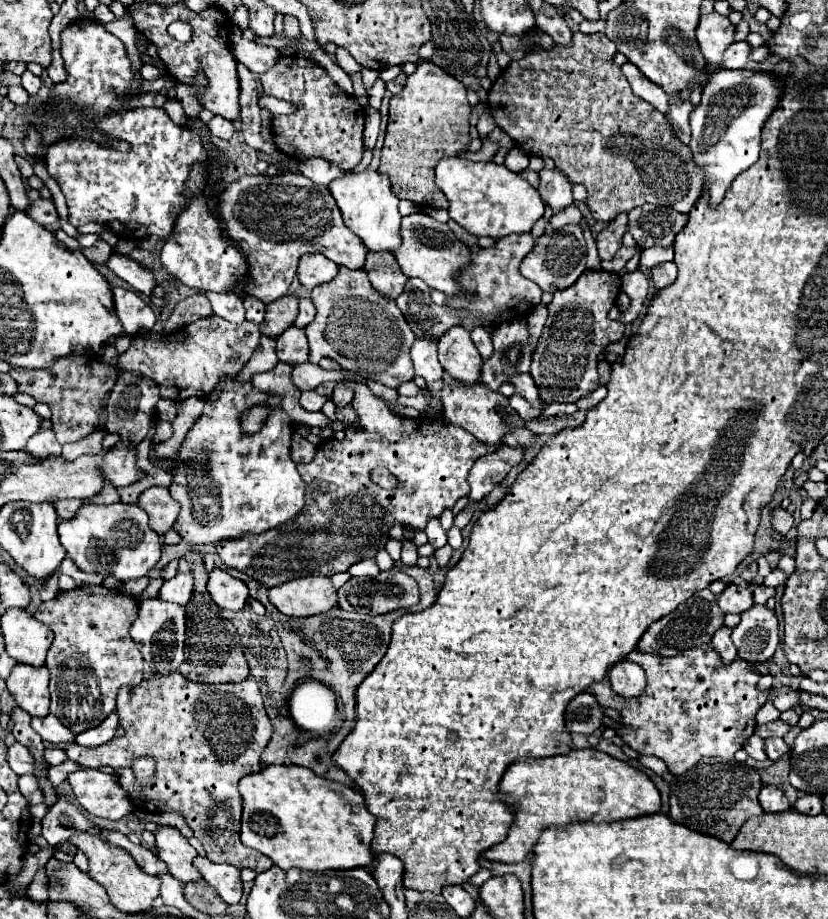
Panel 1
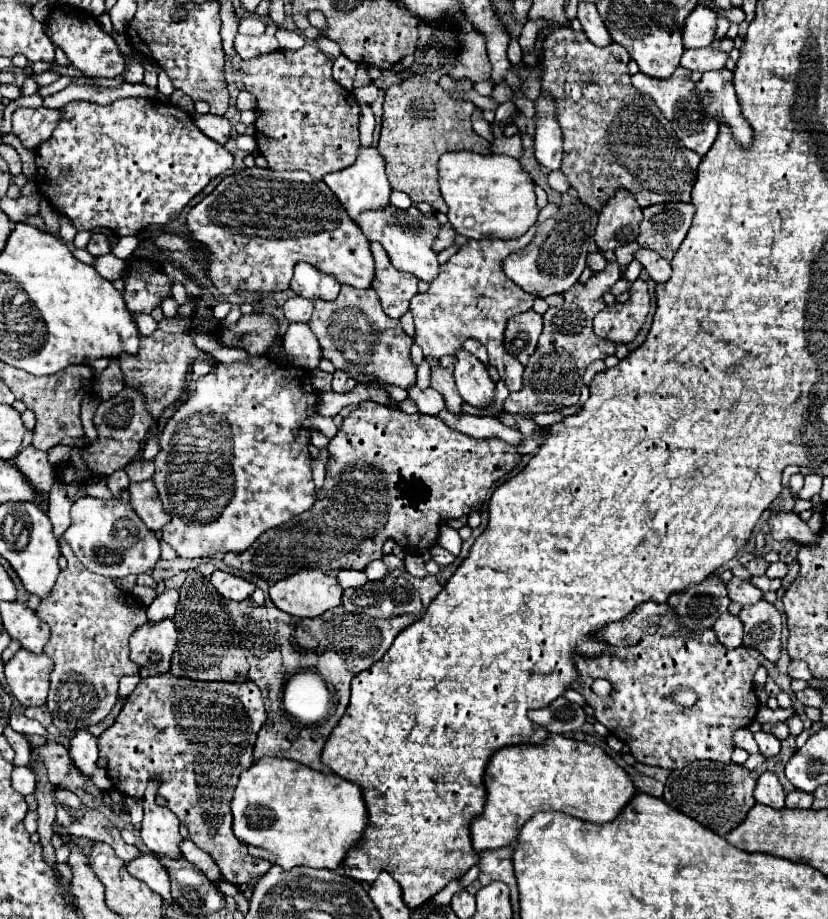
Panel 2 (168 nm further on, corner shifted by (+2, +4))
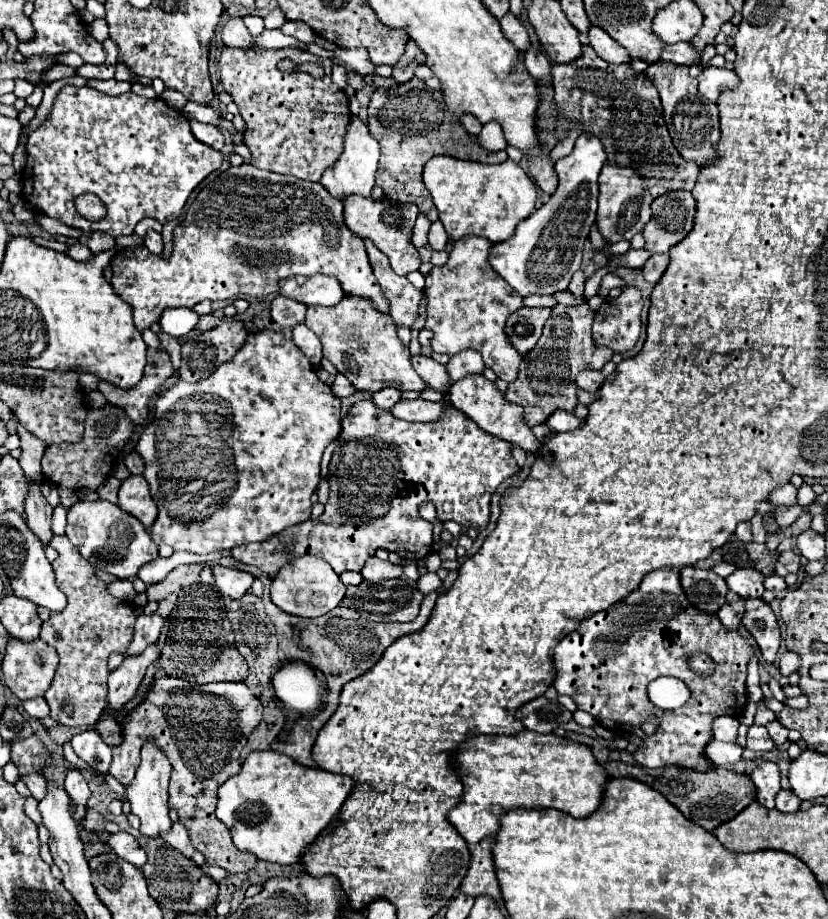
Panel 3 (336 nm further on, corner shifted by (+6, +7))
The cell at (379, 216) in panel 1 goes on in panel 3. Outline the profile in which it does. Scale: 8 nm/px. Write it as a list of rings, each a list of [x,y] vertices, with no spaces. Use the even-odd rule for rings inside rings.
[[[358,116],[352,118],[350,126],[348,126],[348,132],[346,132],[346,140],[344,140],[344,152],[342,156],[338,158],[338,162],[328,168],[322,178],[320,178],[320,184],[332,194],[336,196],[338,200],[344,200],[348,198],[350,194],[358,194],[358,196],[372,196],[372,188],[376,186],[376,168],[378,168],[378,154],[380,154],[380,146],[378,142],[370,136],[368,128],[360,122]]]

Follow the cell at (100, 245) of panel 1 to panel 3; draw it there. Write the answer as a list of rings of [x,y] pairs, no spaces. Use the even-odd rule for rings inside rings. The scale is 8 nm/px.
[[[90,232],[90,234],[84,234],[84,236],[80,238],[80,242],[86,244],[94,254],[104,252],[104,250],[110,250],[110,248],[116,246],[114,238],[108,236],[108,234],[104,234],[104,232]]]

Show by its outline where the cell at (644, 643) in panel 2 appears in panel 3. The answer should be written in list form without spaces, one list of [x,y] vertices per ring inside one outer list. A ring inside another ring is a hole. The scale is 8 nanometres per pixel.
[[[650,572],[646,580],[642,580],[638,592],[626,596],[626,600],[634,602],[618,602],[614,608],[604,612],[596,612],[594,616],[582,620],[582,624],[564,636],[554,648],[554,664],[558,666],[558,676],[554,680],[554,688],[558,694],[570,696],[580,710],[590,712],[598,724],[608,730],[622,730],[640,736],[640,746],[634,752],[634,760],[644,768],[660,768],[660,766],[682,766],[696,772],[708,772],[714,768],[712,760],[706,756],[706,746],[712,740],[712,722],[718,716],[734,716],[740,718],[748,704],[746,694],[746,674],[748,662],[752,658],[752,646],[738,634],[726,632],[716,616],[706,616],[696,608],[690,608],[686,600],[678,572]],[[694,652],[704,652],[714,662],[714,672],[710,676],[696,674],[688,664]],[[658,676],[680,678],[692,690],[692,698],[686,706],[678,710],[662,710],[656,708],[648,698],[648,684]],[[648,718],[658,718],[660,726],[652,736],[642,732],[642,724]]]

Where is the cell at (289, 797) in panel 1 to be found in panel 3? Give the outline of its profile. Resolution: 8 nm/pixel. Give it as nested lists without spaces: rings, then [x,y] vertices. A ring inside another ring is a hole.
[[[252,752],[242,770],[220,786],[216,816],[228,826],[238,850],[298,868],[308,846],[334,824],[352,788],[350,776],[302,766],[280,752]]]

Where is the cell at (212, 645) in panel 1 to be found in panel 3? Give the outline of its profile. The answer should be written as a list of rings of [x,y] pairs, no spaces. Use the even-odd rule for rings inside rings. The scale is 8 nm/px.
[[[194,584],[178,592],[174,610],[168,616],[168,634],[158,666],[176,678],[192,684],[208,682],[242,682],[248,676],[248,664],[234,646],[234,632],[226,618],[222,594],[214,586]]]

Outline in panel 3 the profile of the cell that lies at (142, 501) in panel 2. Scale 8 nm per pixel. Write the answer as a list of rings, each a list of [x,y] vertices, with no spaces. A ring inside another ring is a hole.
[[[130,476],[122,482],[118,492],[118,506],[136,516],[146,528],[150,528],[158,516],[158,508],[150,496],[150,488],[144,476]]]

